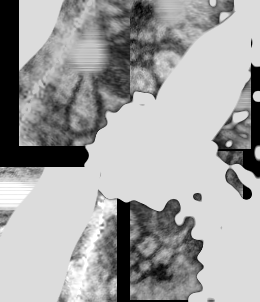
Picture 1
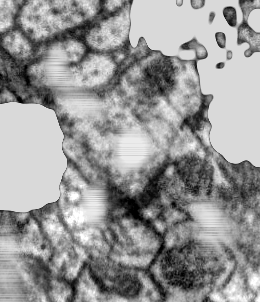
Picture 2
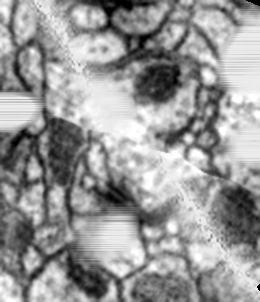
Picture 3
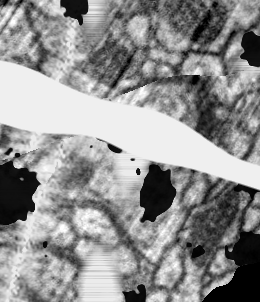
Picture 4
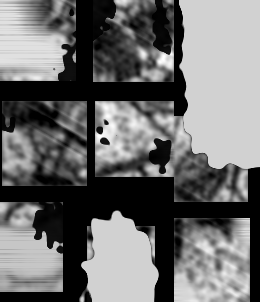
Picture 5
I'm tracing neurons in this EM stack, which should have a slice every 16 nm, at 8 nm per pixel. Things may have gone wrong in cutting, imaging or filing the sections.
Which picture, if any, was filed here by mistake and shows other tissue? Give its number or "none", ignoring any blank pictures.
none

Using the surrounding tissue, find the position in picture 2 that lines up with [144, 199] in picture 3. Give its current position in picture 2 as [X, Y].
[130, 187]

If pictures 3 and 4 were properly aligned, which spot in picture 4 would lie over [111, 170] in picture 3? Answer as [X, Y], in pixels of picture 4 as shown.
[186, 177]

